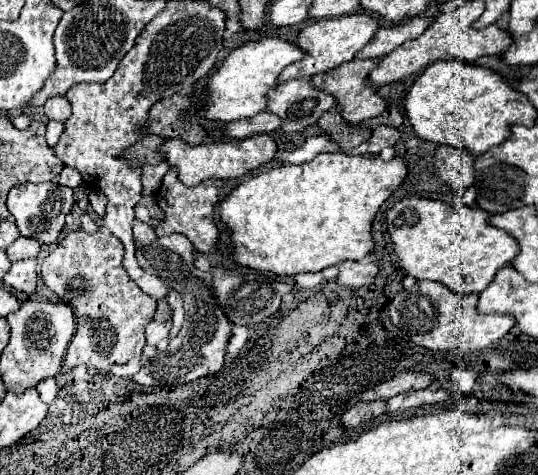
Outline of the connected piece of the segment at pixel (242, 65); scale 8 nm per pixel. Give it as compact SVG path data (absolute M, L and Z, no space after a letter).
M263 38L235 48L207 82L211 98L205 106L205 118L235 122L263 112L267 108L267 92L279 84L279 74L283 68L303 60L303 56L307 56L307 52L283 38Z

